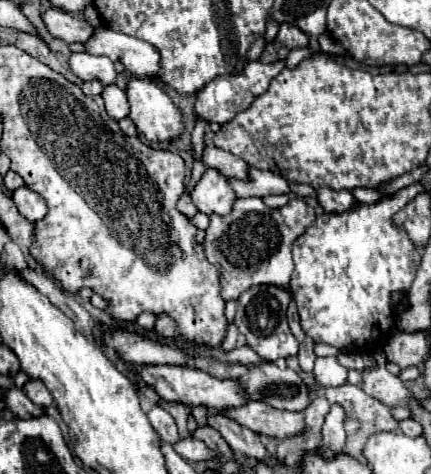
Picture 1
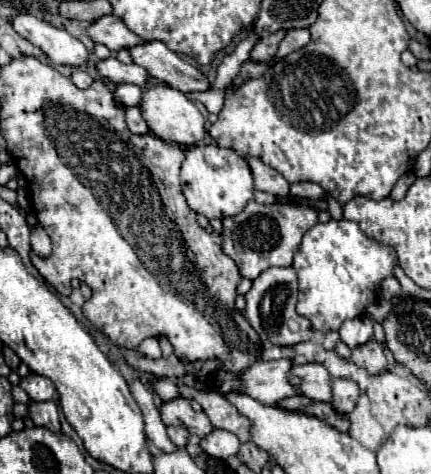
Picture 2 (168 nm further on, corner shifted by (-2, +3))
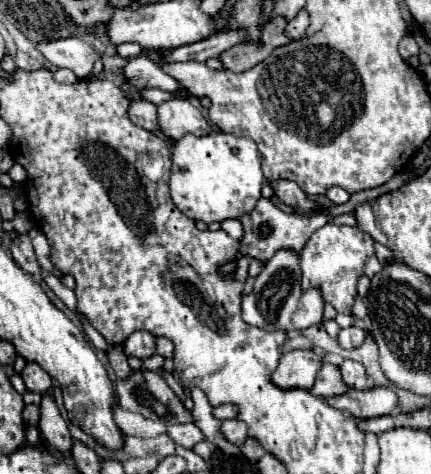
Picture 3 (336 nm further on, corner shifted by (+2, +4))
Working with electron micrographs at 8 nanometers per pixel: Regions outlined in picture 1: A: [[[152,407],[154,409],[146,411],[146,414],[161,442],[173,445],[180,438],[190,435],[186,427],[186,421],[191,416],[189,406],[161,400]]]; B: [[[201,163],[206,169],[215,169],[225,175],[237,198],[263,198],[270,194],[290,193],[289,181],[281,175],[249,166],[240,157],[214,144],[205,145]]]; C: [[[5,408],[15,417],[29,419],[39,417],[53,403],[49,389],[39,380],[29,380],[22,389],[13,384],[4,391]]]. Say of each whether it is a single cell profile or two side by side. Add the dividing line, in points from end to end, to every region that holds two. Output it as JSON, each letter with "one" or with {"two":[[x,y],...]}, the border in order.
{"A":{"two":[[155,404],[161,406],[171,416],[181,437]]},"B":{"two":[[249,166],[245,179],[238,179],[235,176],[228,178]]},"C":{"two":[[22,389],[35,404],[44,410]]}}

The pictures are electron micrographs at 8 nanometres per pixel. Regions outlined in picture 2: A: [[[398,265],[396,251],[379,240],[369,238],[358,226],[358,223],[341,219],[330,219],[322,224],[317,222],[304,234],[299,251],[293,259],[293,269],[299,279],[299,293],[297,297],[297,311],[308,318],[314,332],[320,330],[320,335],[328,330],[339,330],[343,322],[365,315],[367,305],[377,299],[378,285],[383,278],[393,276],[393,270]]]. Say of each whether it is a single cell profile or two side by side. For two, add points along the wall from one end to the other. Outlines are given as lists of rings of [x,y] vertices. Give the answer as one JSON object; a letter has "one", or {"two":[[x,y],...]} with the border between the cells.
{"A":"one"}

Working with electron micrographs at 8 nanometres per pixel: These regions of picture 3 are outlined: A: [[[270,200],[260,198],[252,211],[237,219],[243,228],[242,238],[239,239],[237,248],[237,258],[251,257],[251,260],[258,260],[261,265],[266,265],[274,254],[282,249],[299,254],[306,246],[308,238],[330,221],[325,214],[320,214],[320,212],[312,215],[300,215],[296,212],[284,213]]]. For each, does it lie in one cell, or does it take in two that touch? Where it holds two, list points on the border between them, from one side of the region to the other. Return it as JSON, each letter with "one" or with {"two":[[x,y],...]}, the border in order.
{"A":"one"}

